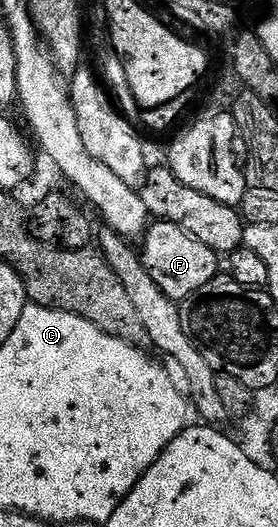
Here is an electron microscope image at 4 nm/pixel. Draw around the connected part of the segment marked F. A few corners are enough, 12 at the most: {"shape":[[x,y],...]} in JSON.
{"shape":[[154,221],[143,268],[180,304],[219,273],[219,255]]}

